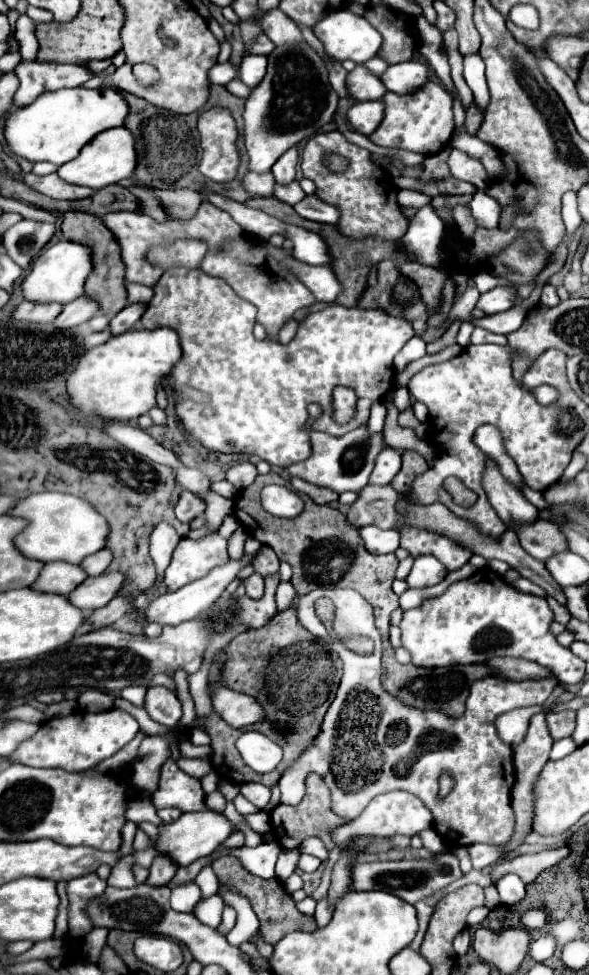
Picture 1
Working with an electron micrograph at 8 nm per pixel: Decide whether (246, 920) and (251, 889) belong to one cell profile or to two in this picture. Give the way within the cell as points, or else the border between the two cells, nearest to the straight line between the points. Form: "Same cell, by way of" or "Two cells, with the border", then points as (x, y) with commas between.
Two cells, with the border (221, 885), (227, 886), (228, 891), (233, 891), (236, 895), (244, 896), (244, 899), (248, 900), (252, 911), (255, 912), (260, 922), (259, 934)

